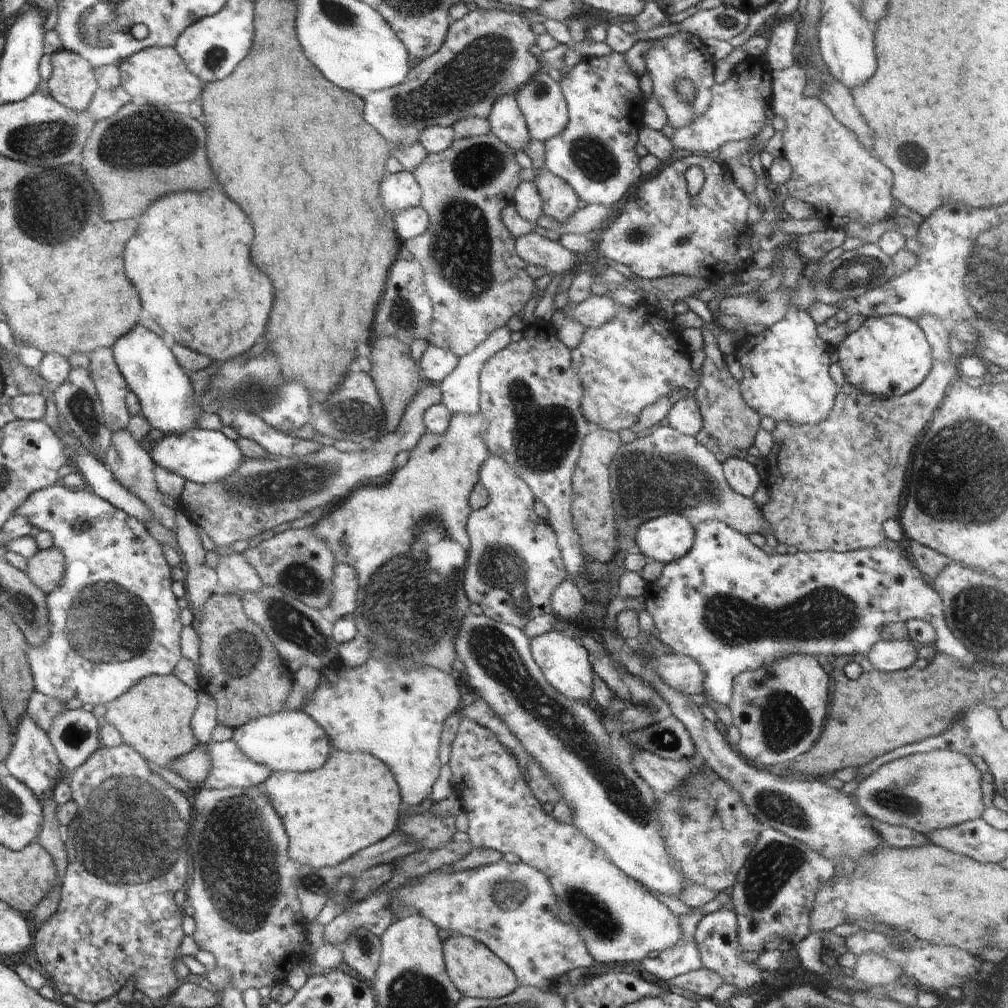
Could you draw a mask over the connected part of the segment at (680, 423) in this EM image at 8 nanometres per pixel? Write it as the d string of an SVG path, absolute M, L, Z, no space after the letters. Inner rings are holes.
M692 393L682 400L675 397L667 418L671 428L692 437L696 437L703 426L698 402Z

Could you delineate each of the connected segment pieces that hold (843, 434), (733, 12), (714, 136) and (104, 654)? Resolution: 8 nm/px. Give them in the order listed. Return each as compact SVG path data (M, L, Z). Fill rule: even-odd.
M950 353L948 360L934 361L928 377L911 392L899 396L877 397L856 388L851 394L842 390L836 396L832 414L820 424L796 424L776 421L772 430L773 454L769 478L765 481L771 500L762 506L763 516L772 525L778 542L803 552L851 552L884 545L883 523L898 519L903 504L904 476L910 464L912 448L941 406L950 382L956 380L960 357Z
M730 5L718 6L712 10L700 10L694 16L677 24L683 29L698 36L702 41L716 38L728 42L737 42L744 35L749 24L749 14L732 8Z
M748 57L740 64L736 64L732 76L724 84L713 85L712 100L708 104L708 110L692 124L686 124L683 128L674 128L672 137L668 138L672 146L694 154L703 154L719 150L727 142L755 138L765 126L766 112L770 106L771 70L763 59L754 57Z
M54 484L52 487L41 489L33 494L15 514L26 514L28 522L36 529L42 529L53 537L53 547L63 553L66 562L66 571L64 572L62 582L55 591L47 594L47 607L51 618L52 635L42 648L36 648L36 644L29 644L27 649L28 665L31 673L34 674L35 692L43 693L44 696L58 698L64 703L72 698L79 698L82 703L97 705L111 703L112 700L119 699L124 692L130 691L132 687L146 679L148 676L172 675L176 665L181 659L181 624L179 613L181 612L177 604L177 598L174 596L171 586L173 584L171 567L166 561L163 546L151 530L142 522L135 520L134 517L127 516L122 509L116 508L110 501L103 500L96 496L90 490L75 490Z

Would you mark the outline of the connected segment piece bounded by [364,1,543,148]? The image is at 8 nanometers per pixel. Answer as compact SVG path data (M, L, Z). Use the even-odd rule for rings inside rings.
M497 1L492 2L490 8L478 6L466 16L453 20L440 50L410 68L400 84L364 98L364 120L376 128L392 148L404 148L419 142L420 132L428 126L452 127L464 118L488 119L492 106L504 98L504 94L516 94L543 67L542 60L530 52L537 35L530 29L531 22L522 11L520 6Z

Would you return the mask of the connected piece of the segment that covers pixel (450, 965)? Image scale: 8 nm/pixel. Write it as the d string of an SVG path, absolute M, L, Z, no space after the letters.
M449 936L443 942L443 956L450 980L463 997L492 1000L512 994L519 986L515 974L503 960L468 936Z

